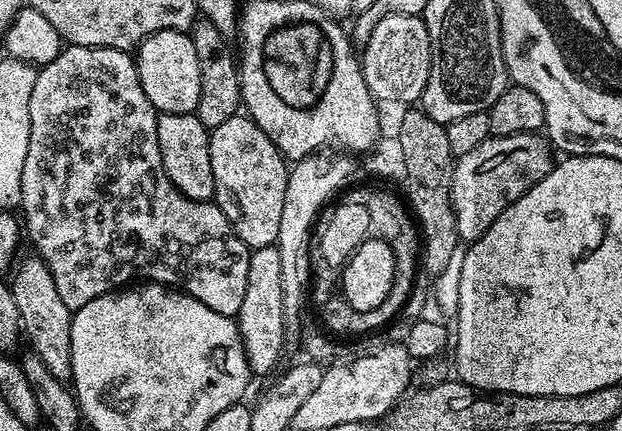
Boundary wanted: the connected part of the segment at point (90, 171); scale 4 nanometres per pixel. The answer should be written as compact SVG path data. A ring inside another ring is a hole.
M68 44L61 49L58 56L54 56L54 60L50 60L45 66L39 67L36 71L36 79L34 80L34 92L30 92L30 148L26 148L26 164L22 164L22 180L20 181L19 209L21 211L24 210L24 214L22 213L22 226L26 231L27 241L29 238L36 245L35 253L44 261L46 268L50 268L50 276L54 276L54 285L58 288L58 296L62 299L62 304L66 304L66 308L73 312L86 304L90 304L90 300L94 300L98 296L111 294L117 288L127 287L133 280L147 280L152 284L163 284L165 286L179 288L185 294L202 300L202 304L206 304L206 308L214 308L214 312L222 312L222 316L235 319L236 313L242 308L242 300L246 297L246 272L250 272L250 260L248 259L250 248L236 235L234 228L230 224L230 220L221 212L215 201L195 202L186 196L182 196L182 192L178 192L178 188L174 188L170 176L166 176L166 168L162 168L162 152L158 148L157 117L158 112L150 104L150 100L146 100L146 92L142 92L142 80L138 80L136 59L127 50L115 50L114 48L102 48L101 46L73 46Z

